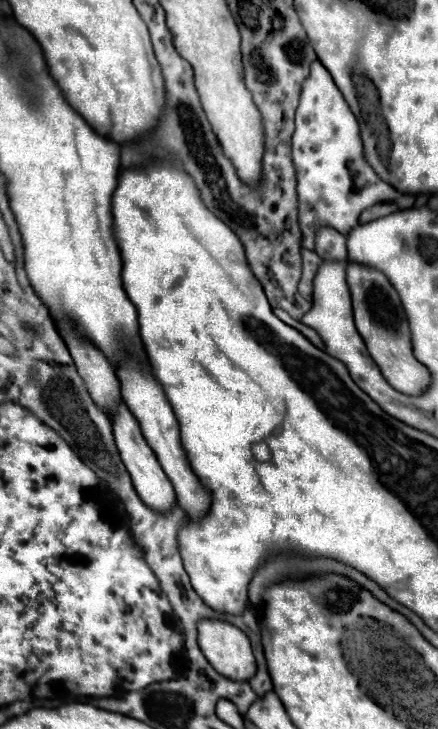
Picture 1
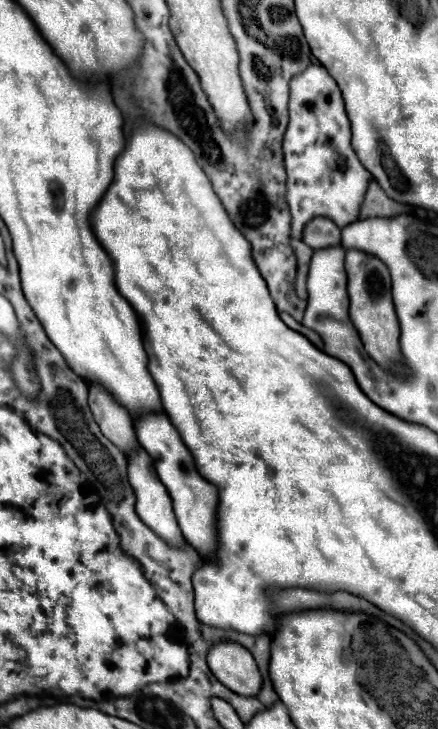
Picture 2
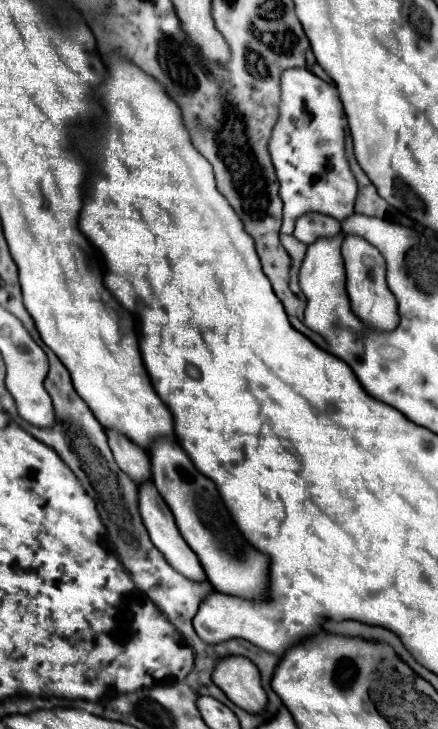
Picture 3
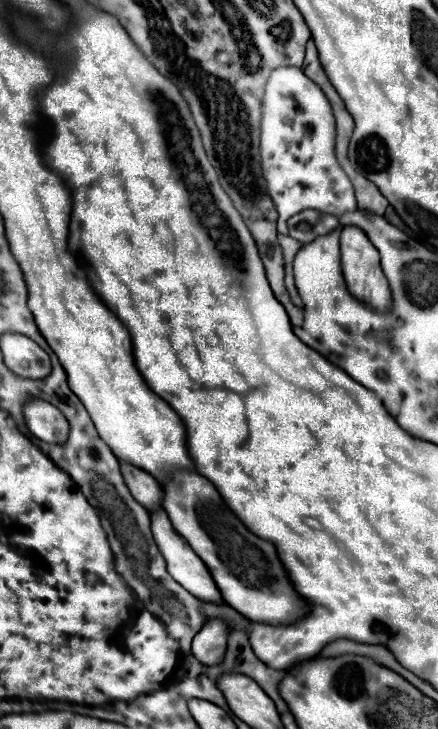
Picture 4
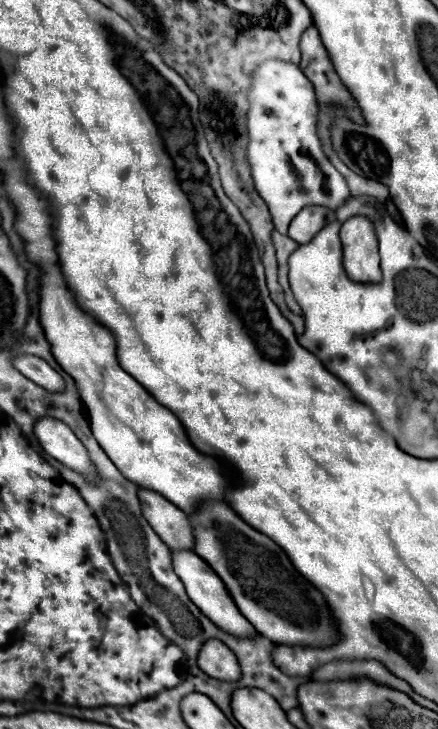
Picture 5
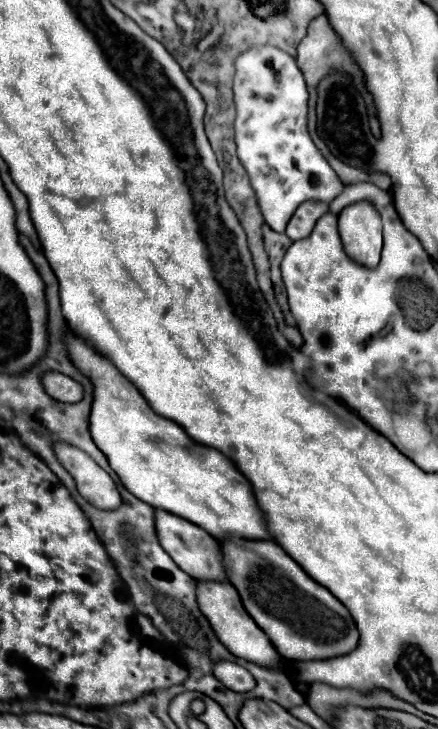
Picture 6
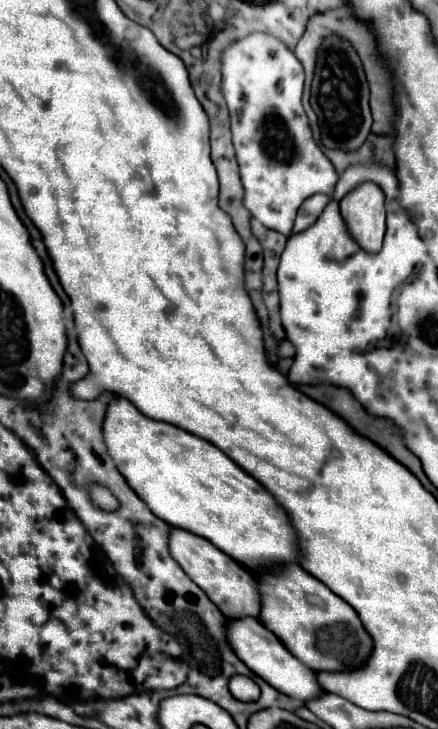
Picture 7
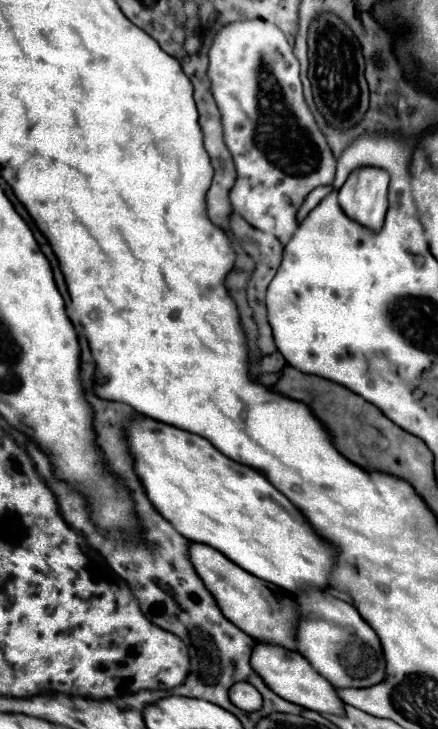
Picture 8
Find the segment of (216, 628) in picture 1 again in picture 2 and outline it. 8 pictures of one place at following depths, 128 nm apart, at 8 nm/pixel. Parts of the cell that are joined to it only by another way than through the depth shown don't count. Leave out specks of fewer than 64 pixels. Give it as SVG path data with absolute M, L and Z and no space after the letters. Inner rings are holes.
M216 642L210 648L208 664L212 674L232 692L256 698L262 690L262 676L252 654L236 642Z

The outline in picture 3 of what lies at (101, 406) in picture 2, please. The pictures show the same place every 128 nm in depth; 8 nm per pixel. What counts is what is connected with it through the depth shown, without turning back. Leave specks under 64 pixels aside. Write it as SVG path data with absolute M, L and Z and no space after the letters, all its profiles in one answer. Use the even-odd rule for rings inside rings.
M106 432L108 434L108 444L112 448L114 460L120 466L124 474L136 484L142 486L152 480L152 470L150 470L150 458L136 448L130 440L124 440L124 436L118 436L118 432Z

